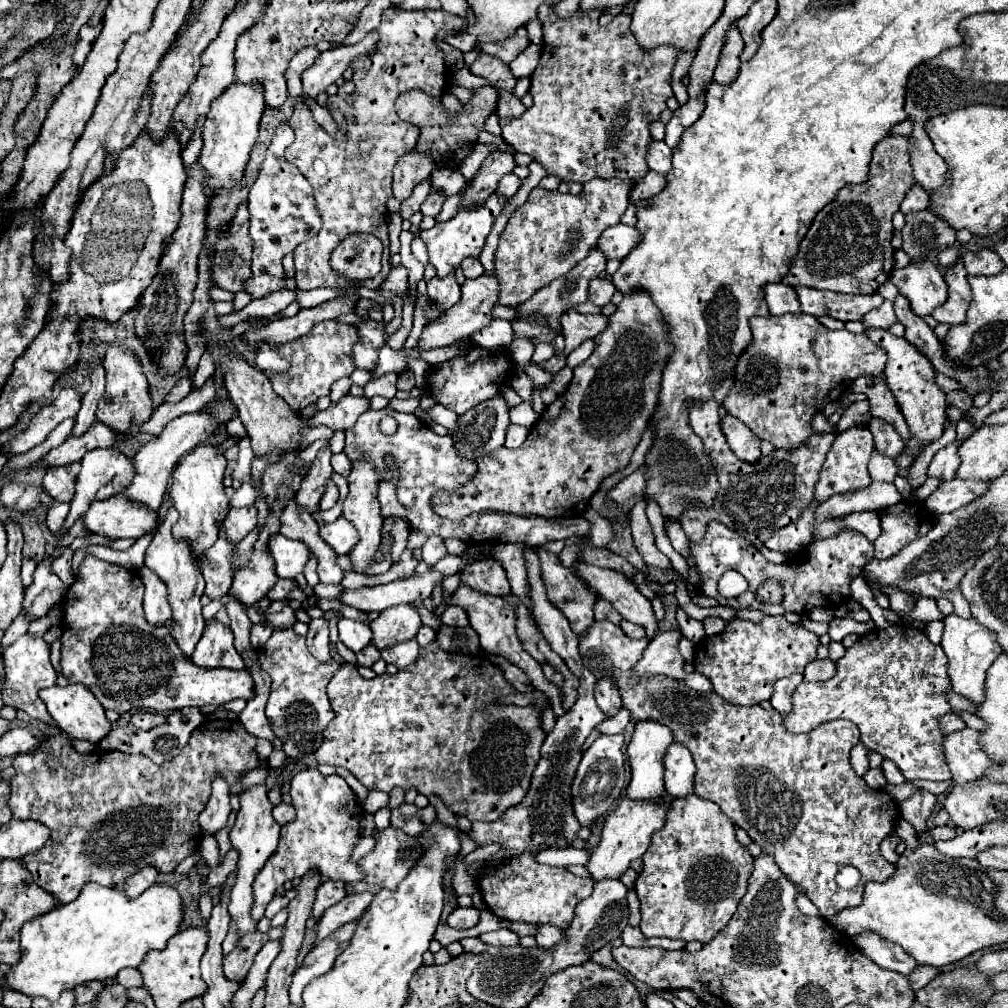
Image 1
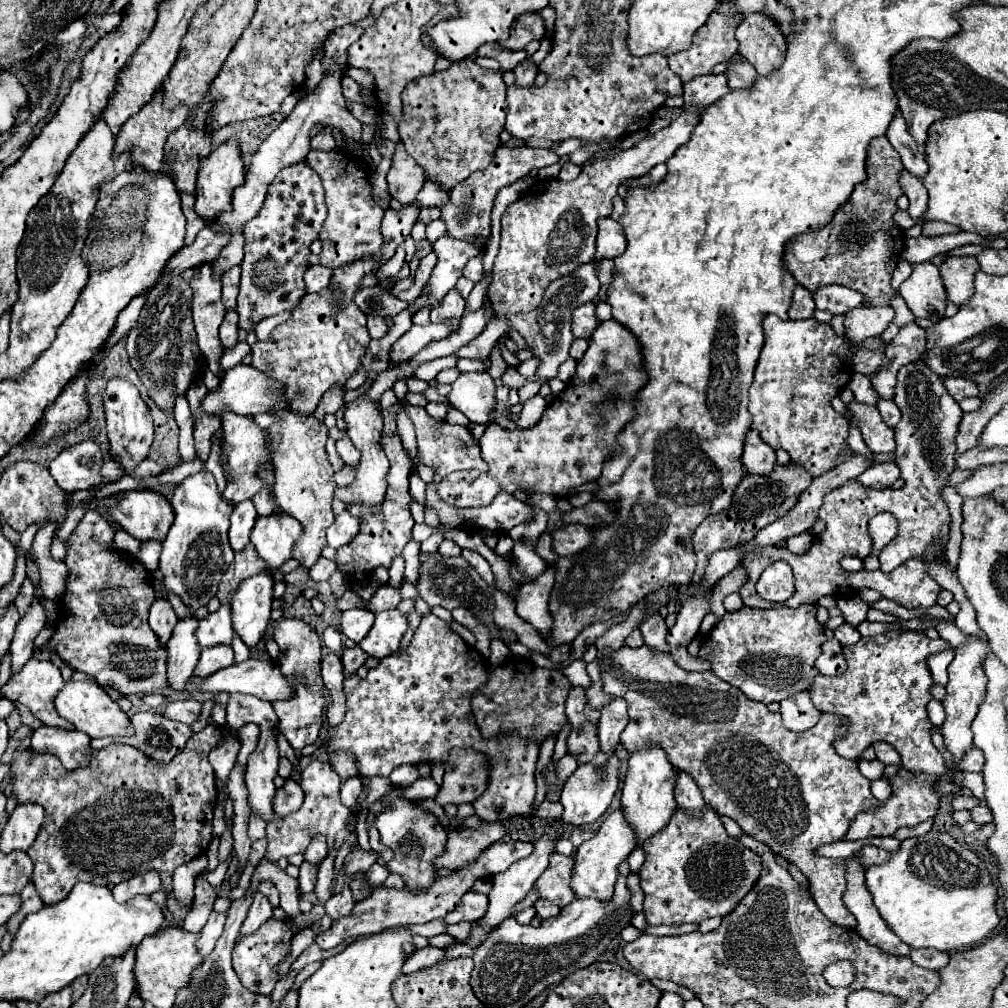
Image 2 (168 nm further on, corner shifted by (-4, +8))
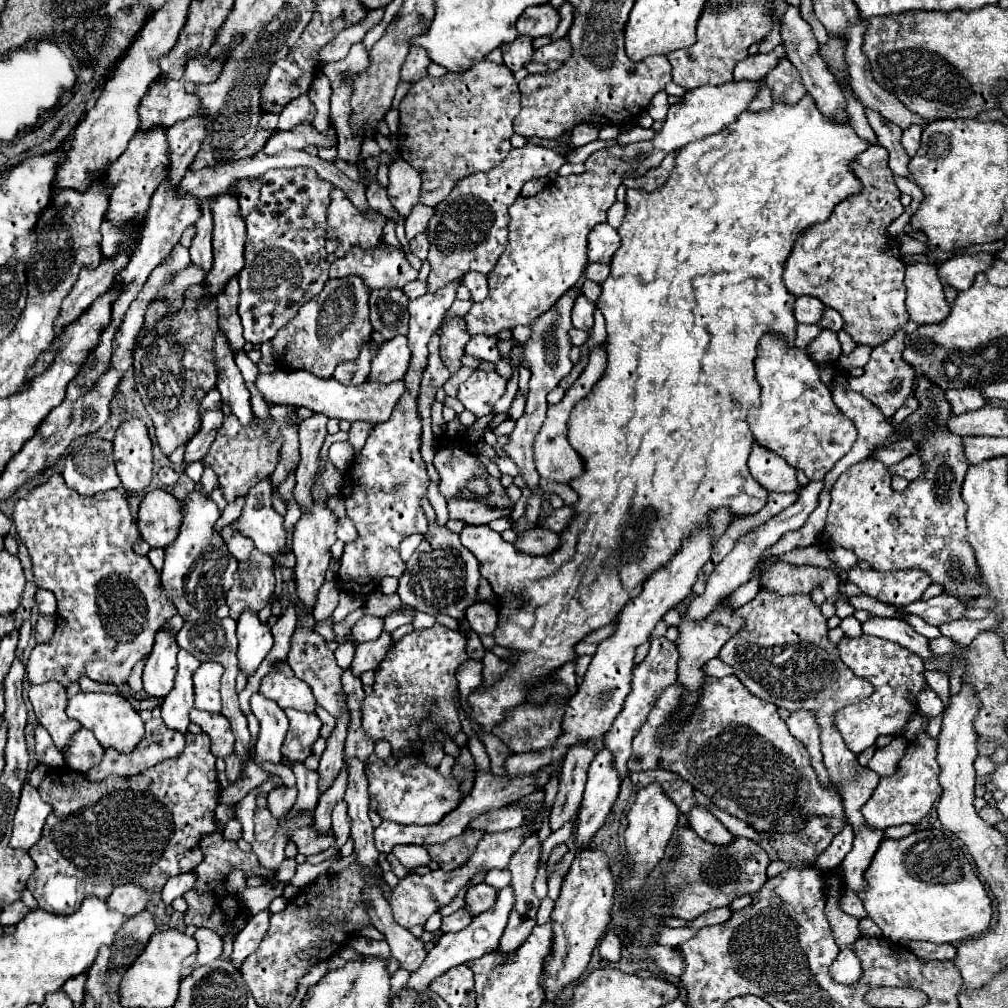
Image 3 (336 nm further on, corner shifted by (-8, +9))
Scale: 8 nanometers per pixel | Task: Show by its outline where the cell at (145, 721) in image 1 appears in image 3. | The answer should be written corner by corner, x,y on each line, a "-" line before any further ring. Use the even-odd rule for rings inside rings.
191,709
191,721
197,723
211,737
211,753
215,757
227,757
233,753
235,737
229,727
229,721
221,713

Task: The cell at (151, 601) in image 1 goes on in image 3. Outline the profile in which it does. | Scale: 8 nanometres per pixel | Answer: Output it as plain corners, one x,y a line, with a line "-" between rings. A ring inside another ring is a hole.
159,631
147,665
143,669
143,685
149,697
165,697
173,689
177,671
177,641
167,631

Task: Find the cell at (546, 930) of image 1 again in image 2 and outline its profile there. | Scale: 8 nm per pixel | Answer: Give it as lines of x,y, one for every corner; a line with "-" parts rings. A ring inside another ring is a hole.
537,902
537,904
535,904
535,910
537,910
537,916
541,918
541,922
557,916
557,912
559,912
559,908
553,906
551,902

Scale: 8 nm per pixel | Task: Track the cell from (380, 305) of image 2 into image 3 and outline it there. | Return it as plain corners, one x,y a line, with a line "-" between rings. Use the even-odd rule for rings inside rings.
377,289
371,291
371,323
373,329
383,335
383,339
393,339
397,335
407,335
409,311
407,295
401,289

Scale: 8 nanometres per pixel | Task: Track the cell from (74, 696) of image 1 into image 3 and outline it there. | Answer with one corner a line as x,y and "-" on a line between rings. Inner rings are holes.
81,691
81,693
77,693
75,697
69,699
67,715
71,719
79,721
85,729
93,731
93,735
97,737
97,741
105,749
111,747
115,751
129,753
143,739
143,721
139,717
139,713
131,707
131,703
125,697
121,697
121,695
113,695
113,693
83,693

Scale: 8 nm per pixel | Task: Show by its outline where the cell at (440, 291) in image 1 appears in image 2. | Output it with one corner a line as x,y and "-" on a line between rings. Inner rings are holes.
453,288
453,290
449,290
449,296
445,296
445,300
441,300
441,304
431,310
431,320
433,320
433,322
437,322
437,320
447,320
447,322
451,324
451,328
457,330
455,320
461,318
463,310
465,310
465,300
463,300
463,296
459,294
459,290

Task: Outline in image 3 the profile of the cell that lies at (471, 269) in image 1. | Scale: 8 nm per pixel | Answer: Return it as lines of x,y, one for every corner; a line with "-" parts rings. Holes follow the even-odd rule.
467,273
463,285
471,291
473,301
483,301
487,297
487,277
483,273

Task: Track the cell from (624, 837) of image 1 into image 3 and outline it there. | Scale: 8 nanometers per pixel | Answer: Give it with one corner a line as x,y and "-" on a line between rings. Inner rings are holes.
589,849
581,851
575,857
563,881
559,899
555,901
555,909
551,913
553,951
549,953
549,959
545,959
545,975
541,975
541,987
545,987
545,1001
553,1003
569,983
577,981
587,971
591,953
611,919
609,911
613,905
615,887
617,881
611,875
609,857
605,857
603,851

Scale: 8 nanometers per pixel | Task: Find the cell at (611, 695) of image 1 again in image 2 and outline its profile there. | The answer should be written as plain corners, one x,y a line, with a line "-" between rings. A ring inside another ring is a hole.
613,696
609,704
605,704
605,708
601,710
601,720
599,720
599,742
601,742
601,750
603,752
613,752
617,742
619,742
619,734
625,730
629,722
627,716
627,706
625,700
621,696

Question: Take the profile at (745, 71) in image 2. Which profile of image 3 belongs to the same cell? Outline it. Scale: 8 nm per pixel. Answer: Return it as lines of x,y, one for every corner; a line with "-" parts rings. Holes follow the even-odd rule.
761,83
759,93
753,97
753,101
751,101
751,105
749,105
749,111
765,111
765,109
769,109
769,107
773,107
771,91
769,91
769,87
767,87
765,83

